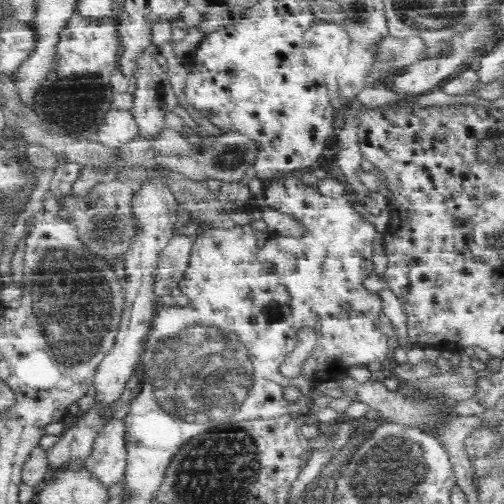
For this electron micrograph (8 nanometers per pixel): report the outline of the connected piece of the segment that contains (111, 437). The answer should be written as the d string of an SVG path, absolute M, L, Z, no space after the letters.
M119 417L105 424L91 454L83 462L100 480L117 490L124 481L127 460L126 426Z

